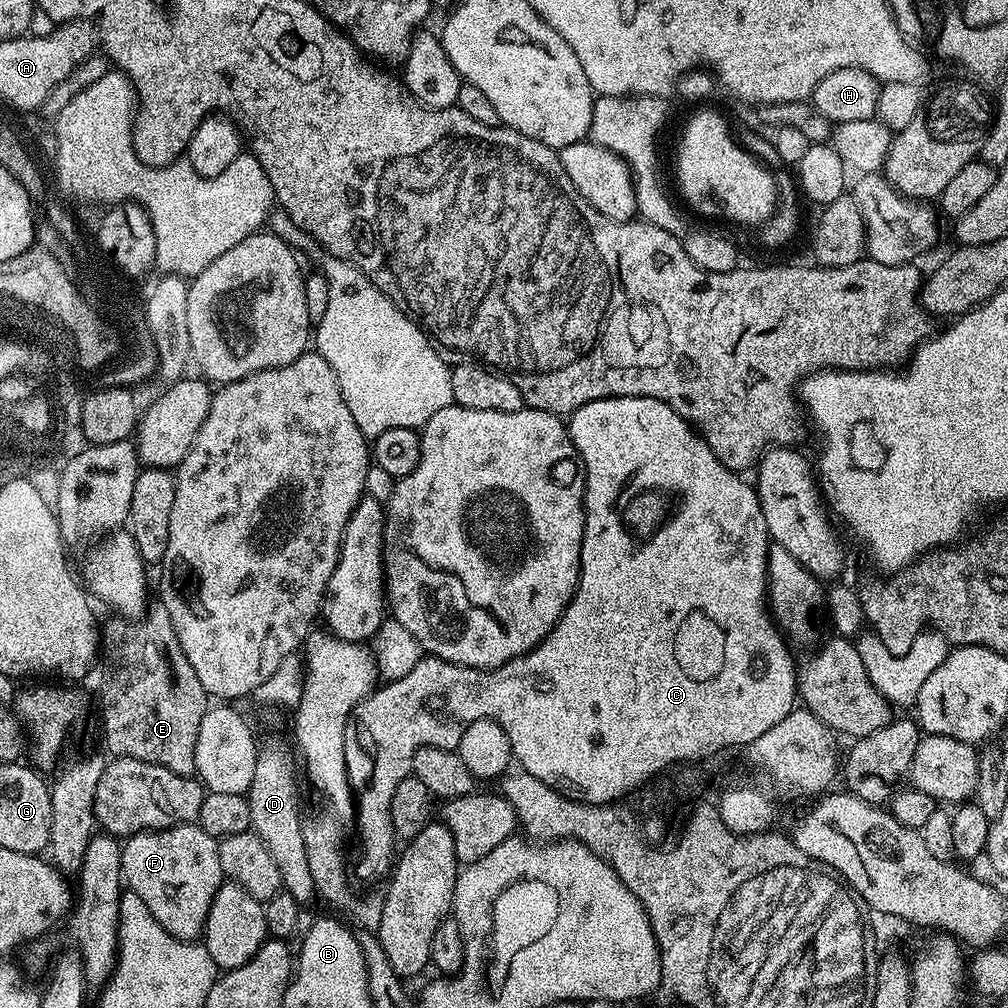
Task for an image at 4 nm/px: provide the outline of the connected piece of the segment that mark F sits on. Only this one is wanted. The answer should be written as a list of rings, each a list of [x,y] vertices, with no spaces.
[[[196,822],[127,837],[120,850],[120,870],[127,891],[142,898],[146,910],[180,940],[195,941],[203,933],[210,902],[226,880],[218,862],[217,837]]]

